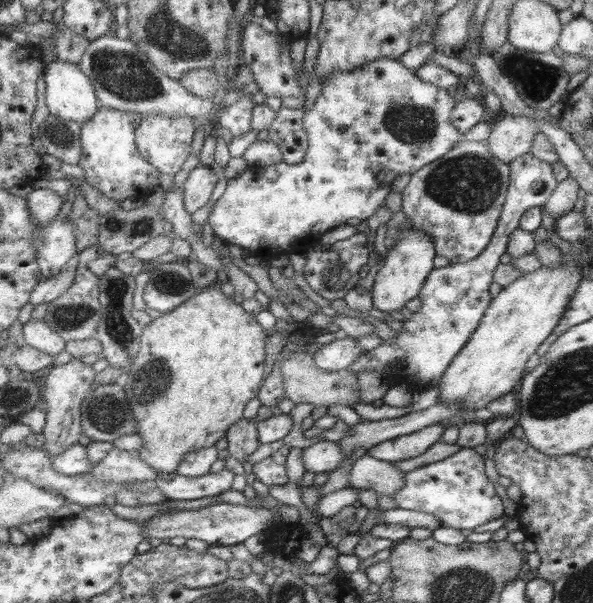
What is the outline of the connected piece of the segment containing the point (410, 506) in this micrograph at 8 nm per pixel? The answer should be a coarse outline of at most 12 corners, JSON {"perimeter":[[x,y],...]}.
{"perimeter":[[463,447],[405,473],[399,509],[465,532],[504,515]]}

